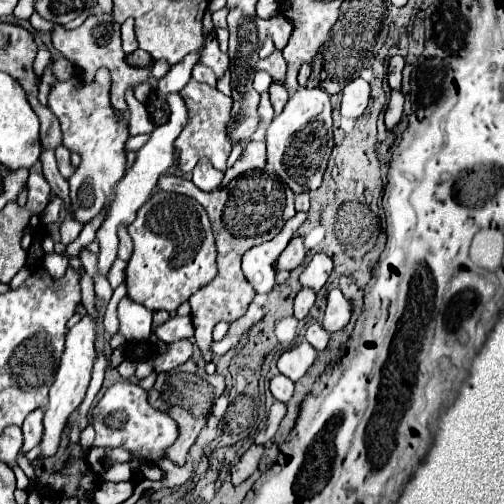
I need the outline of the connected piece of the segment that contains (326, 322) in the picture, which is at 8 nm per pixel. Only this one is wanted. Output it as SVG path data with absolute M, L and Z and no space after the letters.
M339 288L331 290L327 296L327 308L323 314L323 328L327 332L337 332L343 330L351 320L351 304L349 300L343 296L343 292Z

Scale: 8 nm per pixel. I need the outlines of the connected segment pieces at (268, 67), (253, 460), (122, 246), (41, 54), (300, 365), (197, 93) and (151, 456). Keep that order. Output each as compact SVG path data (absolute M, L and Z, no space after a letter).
M278 49L275 50L275 54L271 58L259 59L255 66L255 72L269 72L271 78L279 80L279 82L285 80L285 70L287 70L287 64L283 60L282 51Z
M253 444L243 456L241 456L241 460L231 468L231 482L237 486L237 484L241 484L243 480L247 480L255 470L257 470L257 466L259 466L259 460L261 460L261 456L263 456L263 446L257 446L257 444Z
M119 228L119 258L127 262L131 254L133 254L133 240L127 234L127 228Z
M41 48L41 50L37 52L35 62L33 62L35 74L37 74L37 76L41 76L41 74L43 74L43 70L45 70L45 66L47 66L49 62L51 62L51 52L49 52L49 50L45 50L45 48Z
M301 342L299 346L293 346L291 350L285 350L281 354L281 358L277 360L277 368L283 376L297 382L313 366L315 358L317 358L317 350L309 342Z
M193 84L193 88L191 86L183 88L181 94L187 96L187 106L191 106L191 116L193 116L191 126L187 126L187 130L183 130L183 134L179 134L179 138L175 142L175 148L179 154L177 162L179 162L181 172L191 172L201 158L207 158L217 170L225 172L227 158L229 158L231 146L233 146L233 142L229 142L229 134L227 134L227 128L232 120L232 98L221 94L215 88L209 88L207 84Z
M127 380L115 382L113 386L109 386L105 390L103 398L93 408L93 422L91 424L97 432L93 446L101 446L101 448L121 446L121 448L131 452L131 460L127 464L115 464L115 466L111 466L111 470L107 470L107 474L103 474L101 480L105 480L105 482L131 480L143 464L163 462L167 458L165 456L167 448L173 446L175 440L179 438L177 422L167 412L155 410L147 402L147 390L145 388L141 388L139 384L127 382Z

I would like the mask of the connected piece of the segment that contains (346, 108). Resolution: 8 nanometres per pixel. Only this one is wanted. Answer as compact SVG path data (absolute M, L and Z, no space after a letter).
M363 78L351 80L343 88L343 104L341 104L341 116L345 118L359 118L367 110L367 102L371 98L371 86Z

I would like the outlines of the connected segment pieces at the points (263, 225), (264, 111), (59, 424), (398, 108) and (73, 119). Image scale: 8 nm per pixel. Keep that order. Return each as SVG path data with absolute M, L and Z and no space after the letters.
M271 168L263 170L249 170L247 174L241 174L227 186L215 190L215 192L203 192L197 190L193 182L187 182L179 176L163 176L159 180L159 186L167 192L177 192L185 194L189 198L195 198L209 214L215 242L217 242L217 266L219 272L213 282L203 286L203 290L195 292L193 298L189 298L191 304L191 318L195 326L195 344L201 352L201 356L211 362L213 358L213 328L217 322L235 322L239 320L245 312L251 300L255 298L253 286L247 282L243 270L241 270L241 258L247 250L253 246L259 246L271 238L275 238L285 222L295 216L295 204L293 204L293 192L285 186L285 182L279 180L279 176Z
M265 92L265 94L261 94L261 104L259 104L259 118L261 118L261 122L263 122L263 124L271 124L273 116L275 116L275 112L273 112L273 108L271 108L269 94Z
M85 314L69 332L67 332L67 342L65 342L65 352L61 356L61 364L59 364L59 372L57 378L49 390L49 404L45 410L45 432L43 432L43 440L37 448L29 450L27 454L23 454L29 461L33 461L43 454L51 456L55 454L55 450L59 448L59 438L63 432L63 426L67 424L69 414L83 402L87 386L91 382L91 370L97 358L97 350L95 350L95 342L97 342L97 318L93 318L91 314Z
M391 92L391 100L385 110L385 126L387 130L393 130L403 118L403 94L401 92Z
M99 70L91 86L79 86L77 80L57 82L49 94L49 108L61 122L63 146L81 154L81 166L69 178L71 186L71 214L83 226L91 222L113 196L115 184L125 174L125 142L129 138L127 122L119 122L109 102L109 74Z

